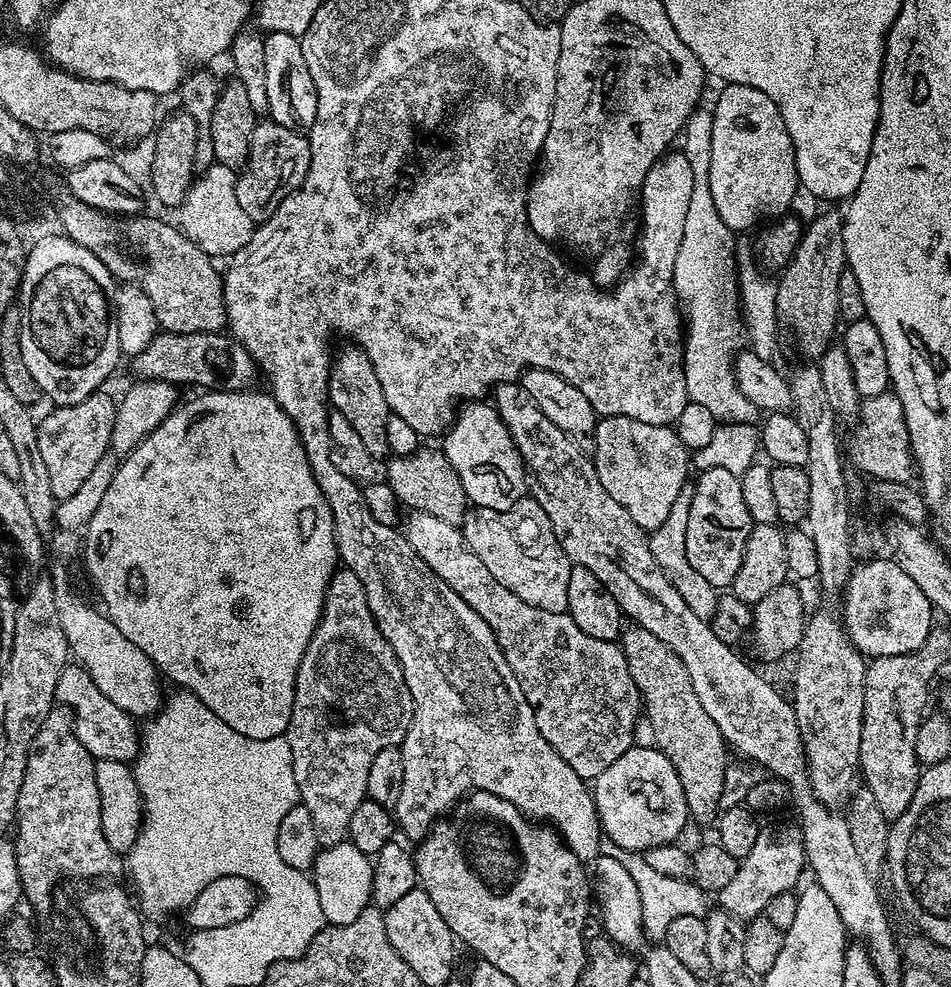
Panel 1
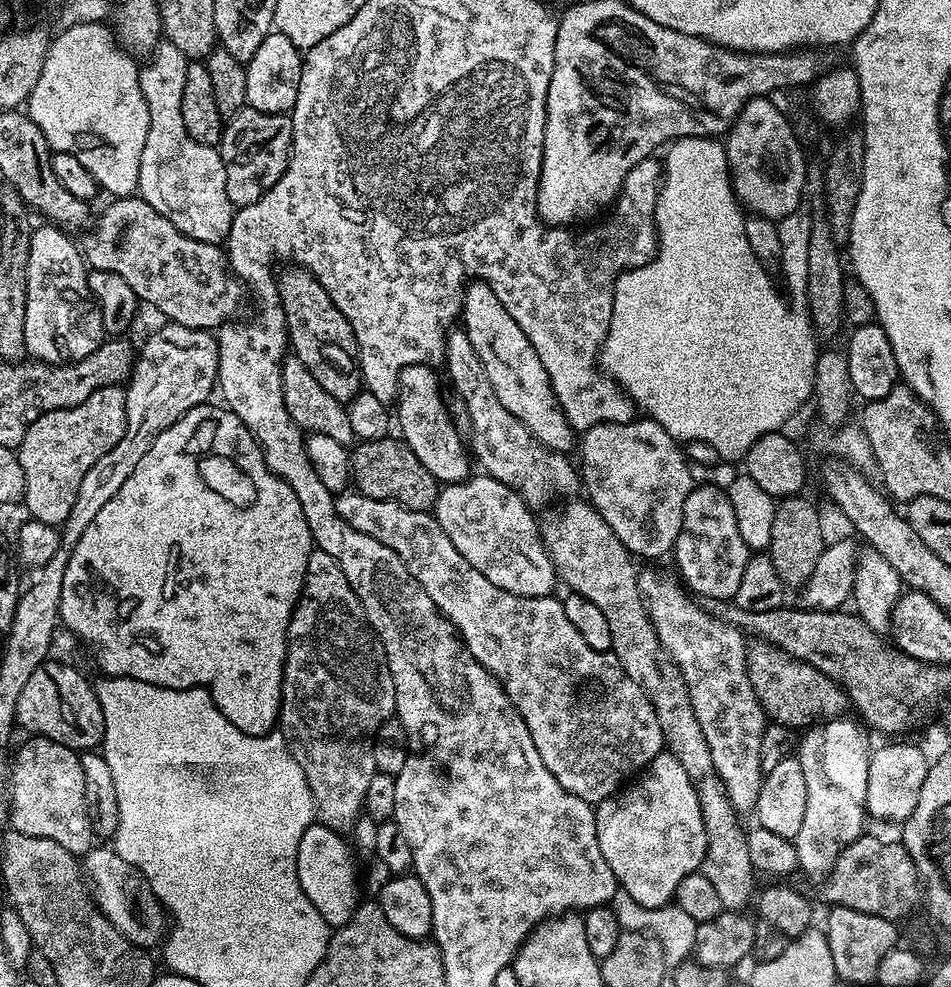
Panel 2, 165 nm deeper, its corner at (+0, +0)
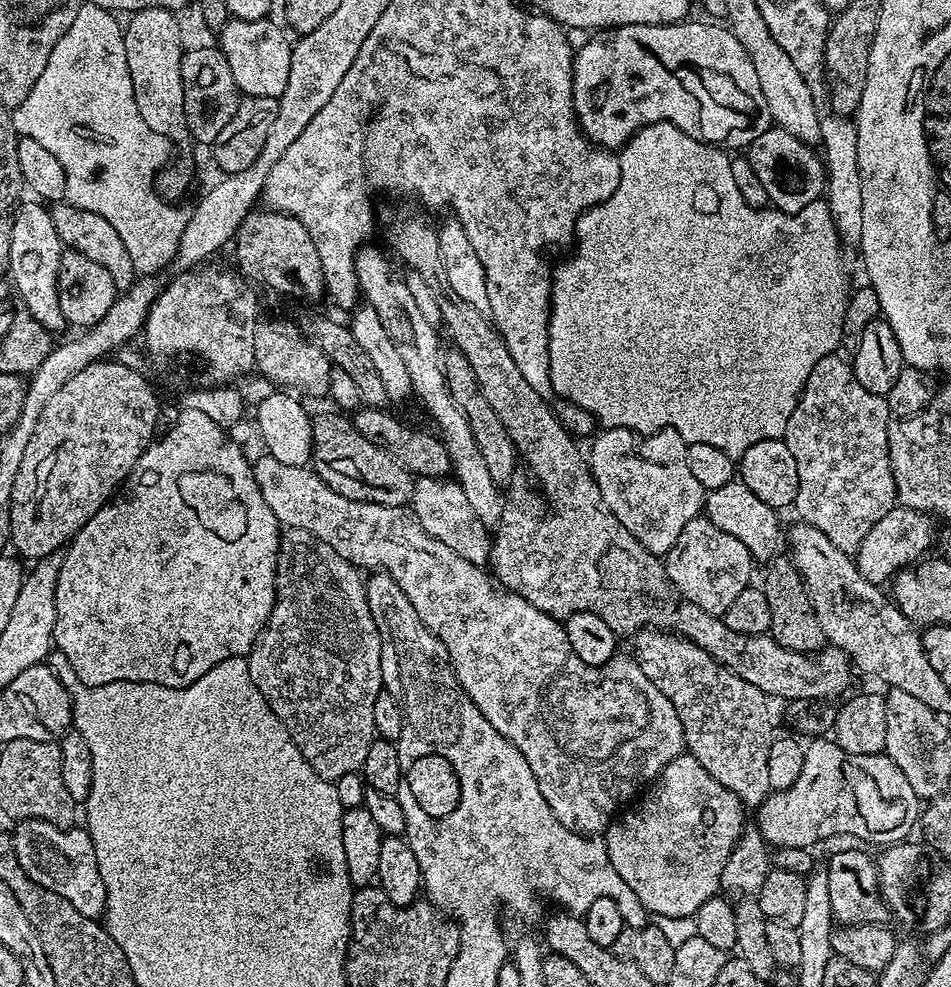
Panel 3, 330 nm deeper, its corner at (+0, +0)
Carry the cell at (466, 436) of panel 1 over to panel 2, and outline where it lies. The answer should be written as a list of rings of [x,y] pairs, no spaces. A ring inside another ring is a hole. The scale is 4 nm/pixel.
[[[411,364],[410,366],[406,366],[400,372],[400,391],[394,401],[394,416],[398,421],[398,428],[400,424],[400,432],[399,435],[402,437],[403,443],[407,444],[410,450],[414,450],[415,456],[418,458],[418,462],[422,462],[422,466],[426,466],[426,470],[430,470],[430,474],[434,474],[434,478],[441,484],[457,484],[459,480],[466,480],[470,475],[470,469],[468,469],[468,462],[470,464],[470,452],[466,447],[466,440],[463,436],[460,437],[460,432],[456,429],[456,424],[452,421],[452,416],[448,413],[448,404],[444,401],[444,396],[440,393],[440,380],[435,376],[433,369],[429,367],[427,364]]]

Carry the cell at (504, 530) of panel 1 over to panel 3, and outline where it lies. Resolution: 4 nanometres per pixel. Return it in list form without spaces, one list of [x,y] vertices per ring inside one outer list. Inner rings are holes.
[[[419,477],[412,491],[410,501],[410,511],[415,516],[416,521],[438,542],[450,546],[454,554],[466,558],[472,564],[481,566],[489,563],[490,532],[486,525],[480,521],[474,506],[462,494],[459,484],[452,478],[434,478]]]

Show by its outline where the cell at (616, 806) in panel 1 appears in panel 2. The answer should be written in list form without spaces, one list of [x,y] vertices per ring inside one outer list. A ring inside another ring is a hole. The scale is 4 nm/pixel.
[[[624,786],[617,791],[615,796],[608,796],[595,805],[594,811],[596,813],[596,829],[598,830],[598,846],[602,846],[602,858],[606,858],[610,870],[614,870],[614,878],[622,892],[640,906],[657,909],[667,905],[675,897],[682,878],[686,878],[686,874],[691,872],[701,871],[706,854],[706,822],[703,820],[700,824],[700,836],[692,836],[692,808],[672,808],[672,792],[631,792],[627,786]]]

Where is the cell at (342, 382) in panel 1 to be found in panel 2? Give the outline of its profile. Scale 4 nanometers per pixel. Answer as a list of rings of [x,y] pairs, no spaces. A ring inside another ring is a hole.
[[[288,266],[284,273],[279,273],[278,287],[280,305],[288,323],[288,342],[290,352],[295,359],[310,370],[330,394],[342,405],[358,395],[362,390],[362,373],[360,371],[360,348],[356,344],[356,335],[342,310],[334,306],[330,294],[306,269],[299,266]]]

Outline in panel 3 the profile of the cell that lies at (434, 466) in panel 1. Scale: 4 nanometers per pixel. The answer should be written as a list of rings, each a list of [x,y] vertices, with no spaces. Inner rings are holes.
[[[335,411],[312,416],[312,459],[311,467],[330,490],[351,500],[381,504],[391,508],[404,508],[411,501],[416,485],[411,472],[390,455],[384,448],[374,446],[370,438],[362,438],[347,415]],[[333,412],[333,413],[332,413]],[[340,415],[340,416],[335,416]]]

